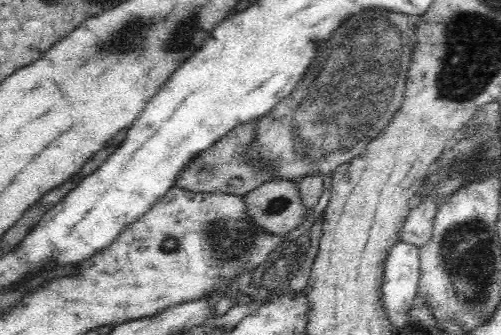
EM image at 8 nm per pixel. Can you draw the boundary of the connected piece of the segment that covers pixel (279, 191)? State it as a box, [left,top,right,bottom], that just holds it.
[241,181,305,234]

